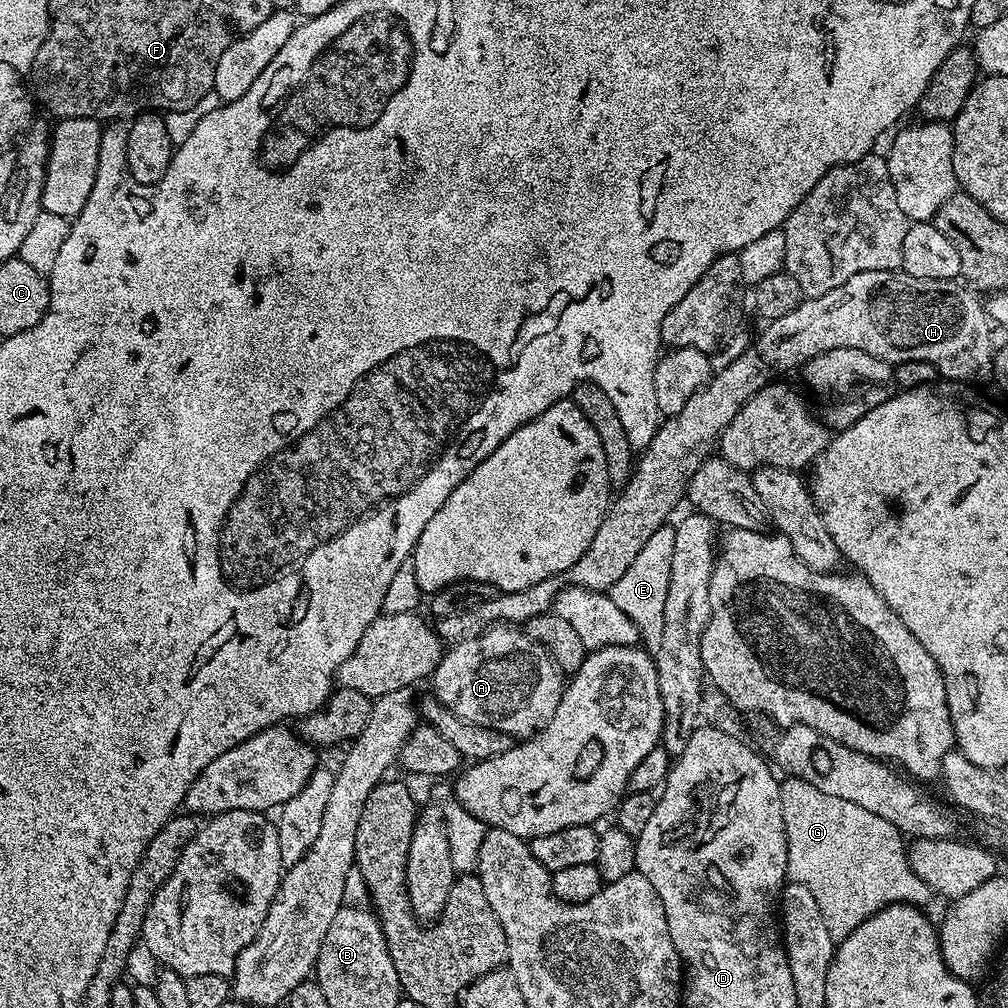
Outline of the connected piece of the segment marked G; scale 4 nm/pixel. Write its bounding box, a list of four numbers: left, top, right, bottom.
[780,776,933,942]

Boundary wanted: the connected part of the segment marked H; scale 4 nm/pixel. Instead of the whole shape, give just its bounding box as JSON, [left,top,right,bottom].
[439,270,994,646]

